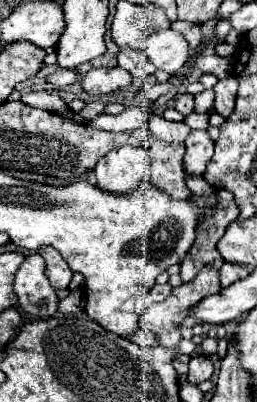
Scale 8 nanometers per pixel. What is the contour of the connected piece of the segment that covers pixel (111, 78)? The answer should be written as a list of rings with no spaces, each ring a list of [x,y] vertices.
[[[113,67],[113,69],[91,69],[89,73],[83,75],[81,83],[83,83],[83,91],[91,93],[91,95],[109,95],[117,89],[123,89],[132,82],[131,73],[121,67]]]

